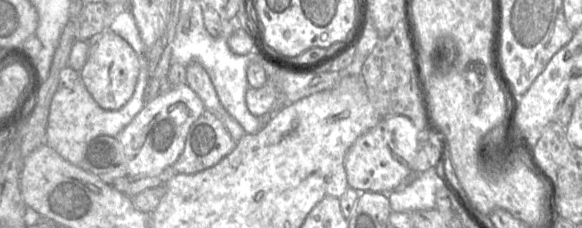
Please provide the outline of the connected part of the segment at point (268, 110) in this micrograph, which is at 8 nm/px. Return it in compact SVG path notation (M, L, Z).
M267 79L265 85L259 89L248 88L245 100L248 110L257 118L273 115L285 106L283 94L270 79Z

